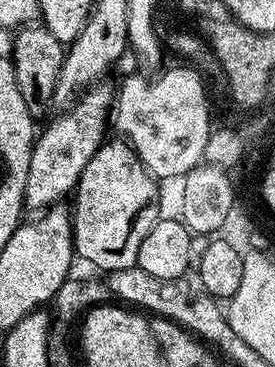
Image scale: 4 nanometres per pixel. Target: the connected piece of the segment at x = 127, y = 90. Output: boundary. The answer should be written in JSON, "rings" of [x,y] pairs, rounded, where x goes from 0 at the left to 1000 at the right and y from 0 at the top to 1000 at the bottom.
{"rings":[[[698,180],[676,185],[611,185],[567,221],[535,218],[524,207],[465,207],[418,243],[407,275],[400,338],[425,349],[433,368],[462,381],[469,398],[502,420],[531,463],[567,482],[571,493],[636,477],[669,480],[687,463],[742,436],[756,371],[778,357],[771,316],[756,308],[760,253],[724,193]]]}

